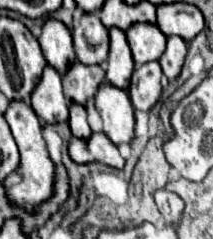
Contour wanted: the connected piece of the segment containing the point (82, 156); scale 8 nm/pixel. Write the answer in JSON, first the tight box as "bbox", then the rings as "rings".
{"bbox":[69,131,125,169],"rings":[[[103,131],[91,133],[87,141],[79,141],[79,137],[73,137],[69,143],[69,155],[77,163],[99,161],[115,169],[123,169],[125,165],[125,159],[119,155],[117,145],[111,145],[111,141],[107,141],[107,135]]]}

